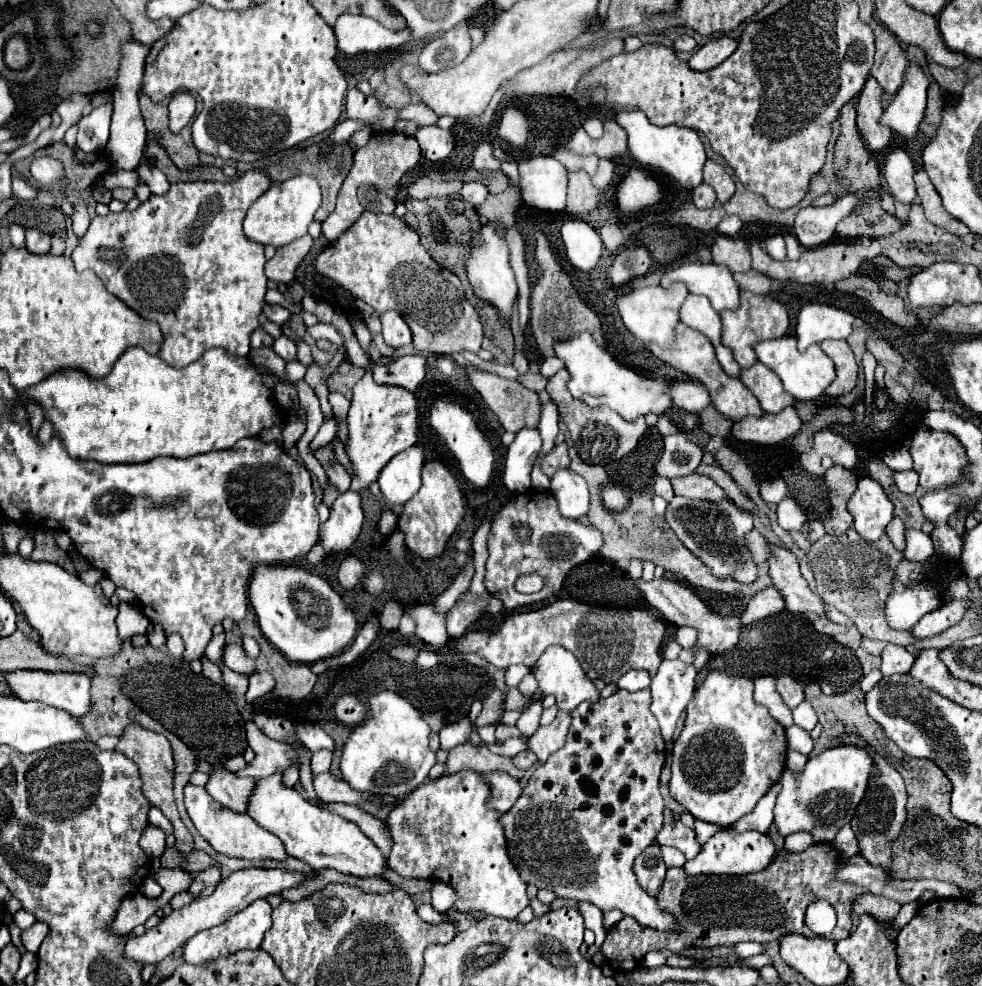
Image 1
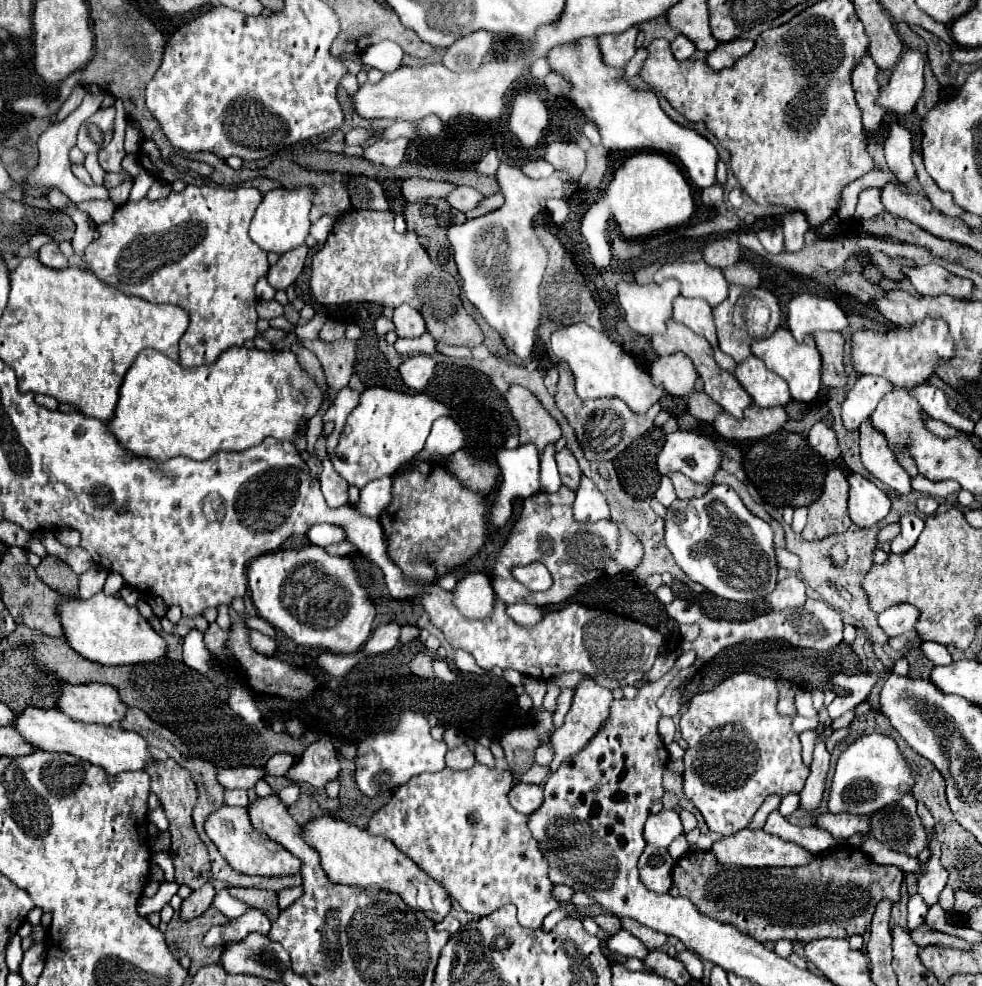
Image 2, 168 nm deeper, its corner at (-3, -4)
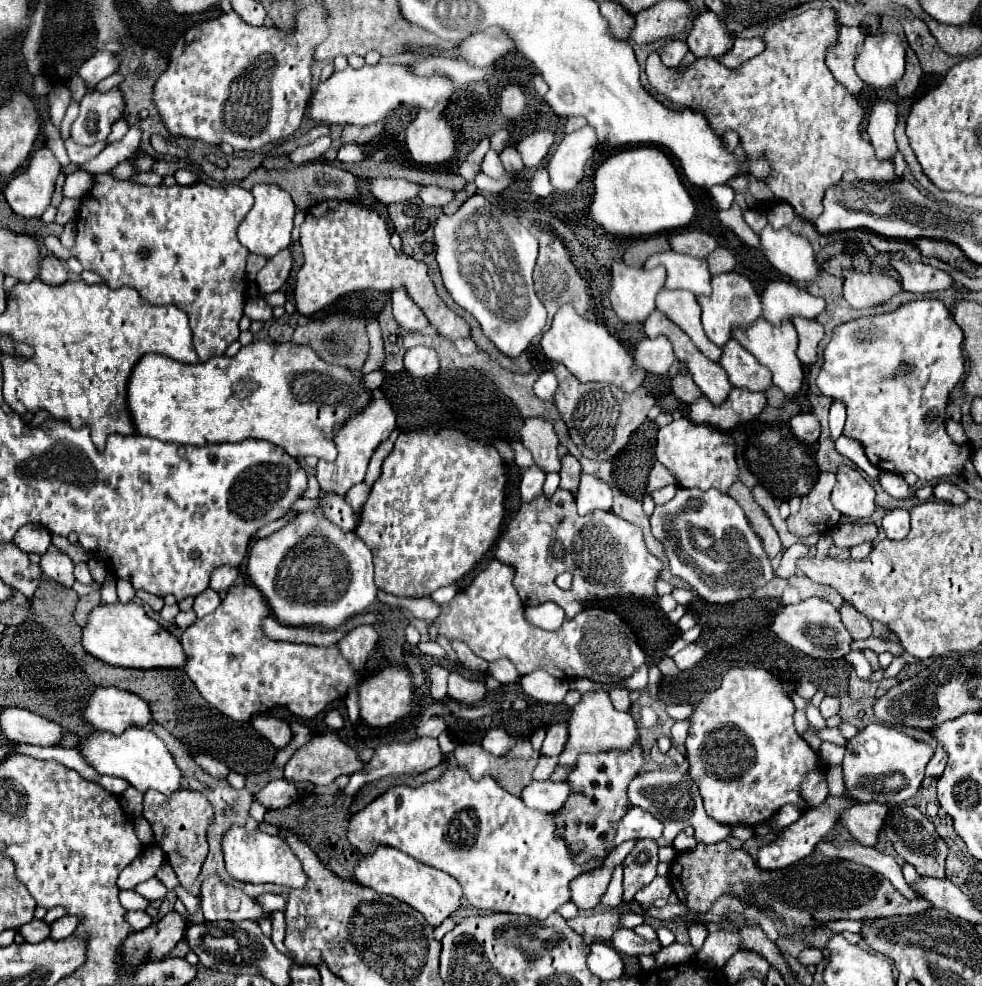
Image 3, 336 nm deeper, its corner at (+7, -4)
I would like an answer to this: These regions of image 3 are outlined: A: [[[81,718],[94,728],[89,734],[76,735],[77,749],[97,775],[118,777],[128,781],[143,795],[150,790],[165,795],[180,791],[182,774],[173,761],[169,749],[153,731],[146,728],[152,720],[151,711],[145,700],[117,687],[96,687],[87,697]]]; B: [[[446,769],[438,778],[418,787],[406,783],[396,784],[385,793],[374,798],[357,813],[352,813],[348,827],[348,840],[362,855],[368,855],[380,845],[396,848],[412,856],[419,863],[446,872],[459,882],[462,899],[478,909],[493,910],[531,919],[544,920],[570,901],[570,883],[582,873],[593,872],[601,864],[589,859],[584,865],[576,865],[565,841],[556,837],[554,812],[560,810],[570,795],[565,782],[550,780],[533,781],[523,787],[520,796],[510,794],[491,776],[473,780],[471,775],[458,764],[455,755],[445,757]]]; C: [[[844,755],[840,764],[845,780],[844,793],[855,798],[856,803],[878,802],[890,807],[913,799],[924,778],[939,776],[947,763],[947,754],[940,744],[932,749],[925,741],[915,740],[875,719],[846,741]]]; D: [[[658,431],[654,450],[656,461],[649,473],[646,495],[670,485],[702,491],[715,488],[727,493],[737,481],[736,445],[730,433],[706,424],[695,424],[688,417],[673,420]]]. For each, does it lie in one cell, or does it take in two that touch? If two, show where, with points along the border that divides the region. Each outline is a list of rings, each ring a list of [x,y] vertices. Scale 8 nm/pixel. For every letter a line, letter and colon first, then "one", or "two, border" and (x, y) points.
A: two, border (145, 727), (129, 726), (119, 734), (109, 731), (94, 731)
B: two, border (517, 797), (529, 807), (552, 814)
C: two, border (934, 749), (930, 760), (924, 767), (924, 777)
D: two, border (656, 461), (676, 479), (678, 485)

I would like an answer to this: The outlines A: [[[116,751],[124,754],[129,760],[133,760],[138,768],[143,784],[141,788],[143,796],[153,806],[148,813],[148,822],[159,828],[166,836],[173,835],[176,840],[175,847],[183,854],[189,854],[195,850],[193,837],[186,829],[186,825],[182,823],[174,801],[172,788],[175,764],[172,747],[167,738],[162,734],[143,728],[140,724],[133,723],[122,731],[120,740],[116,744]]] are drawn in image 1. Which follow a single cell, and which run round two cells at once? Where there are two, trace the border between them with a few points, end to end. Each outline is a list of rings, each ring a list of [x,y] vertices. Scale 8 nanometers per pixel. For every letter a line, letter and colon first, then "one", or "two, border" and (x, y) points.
A: two, border (153, 807), (157, 807), (171, 823), (173, 834)

